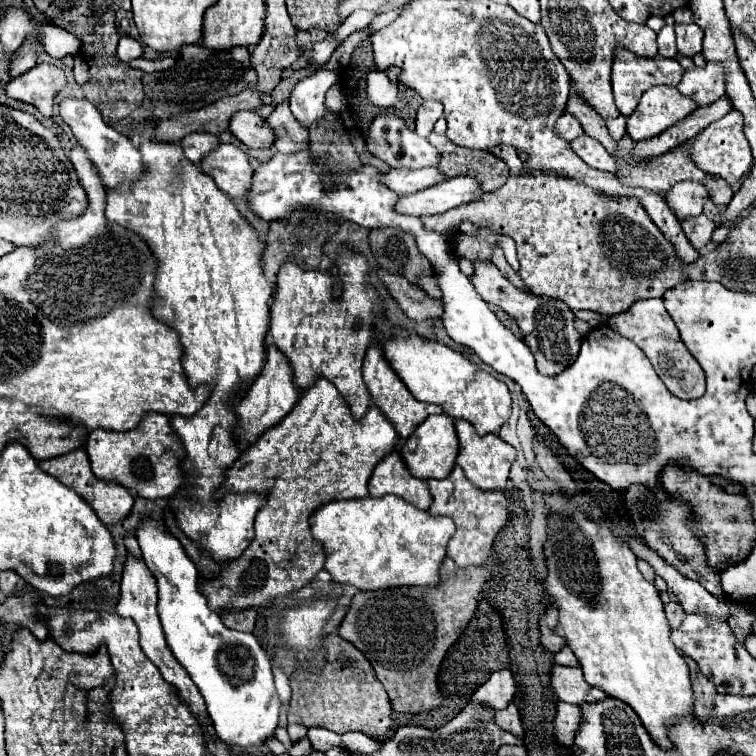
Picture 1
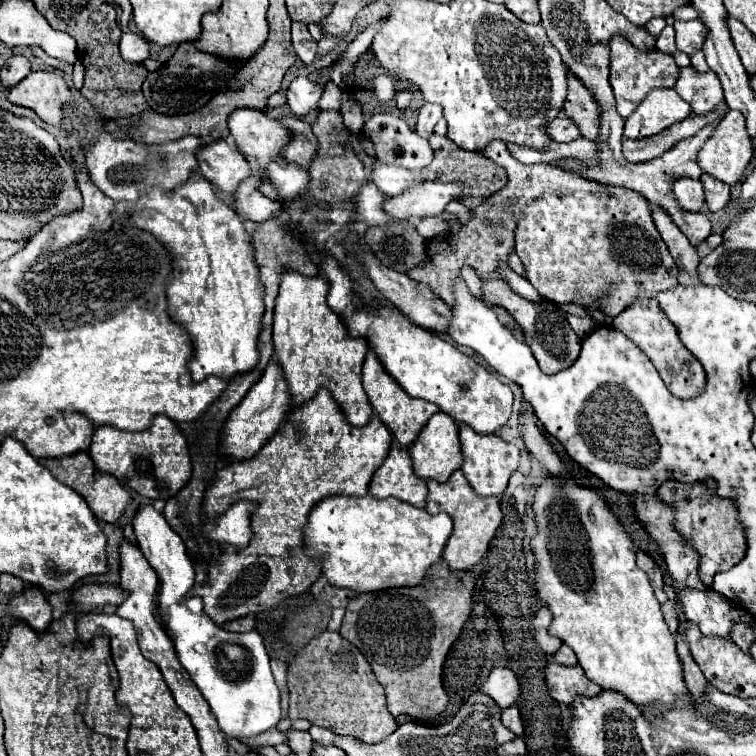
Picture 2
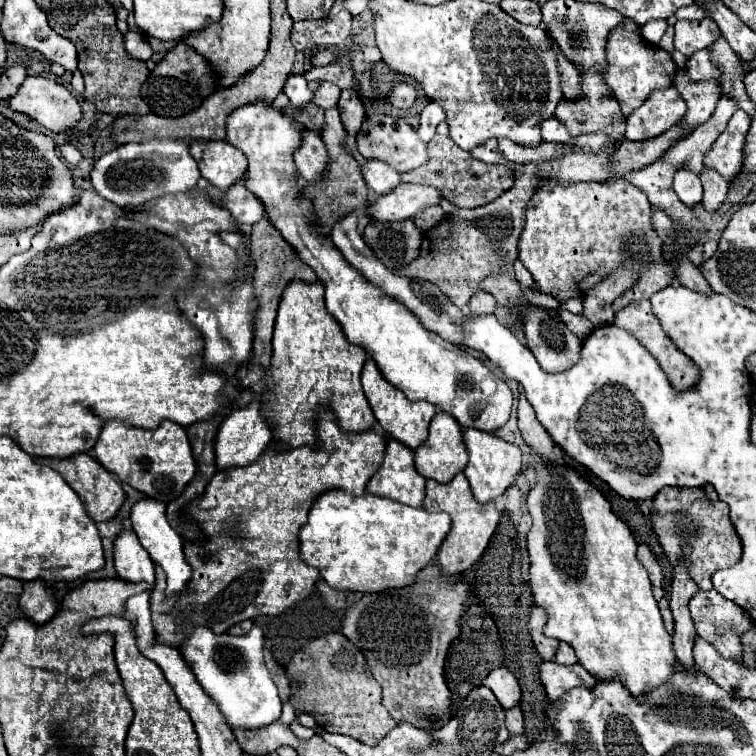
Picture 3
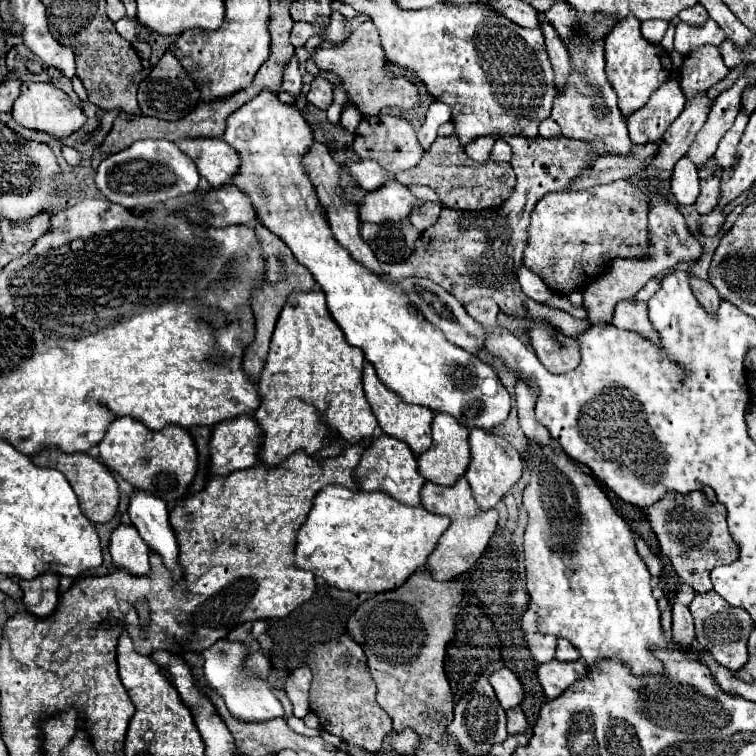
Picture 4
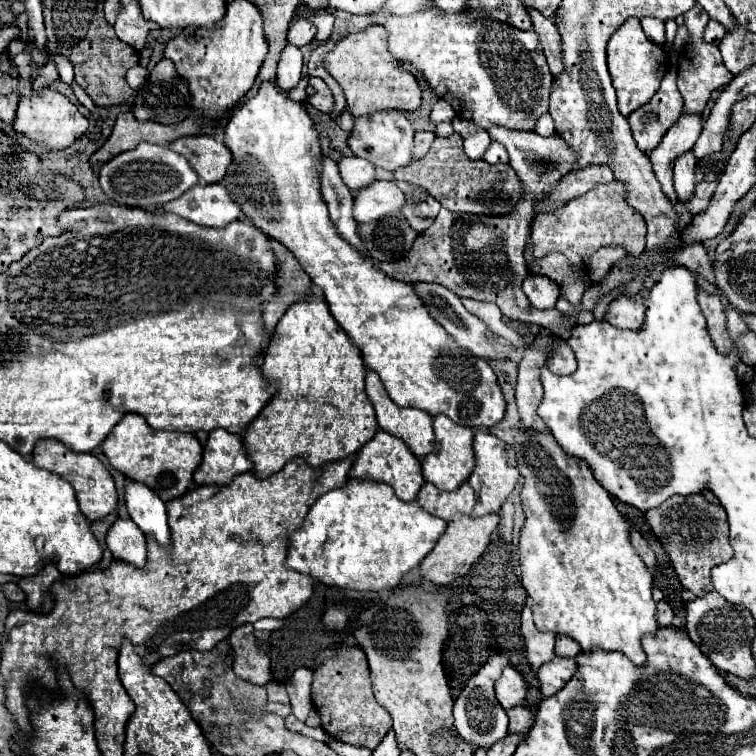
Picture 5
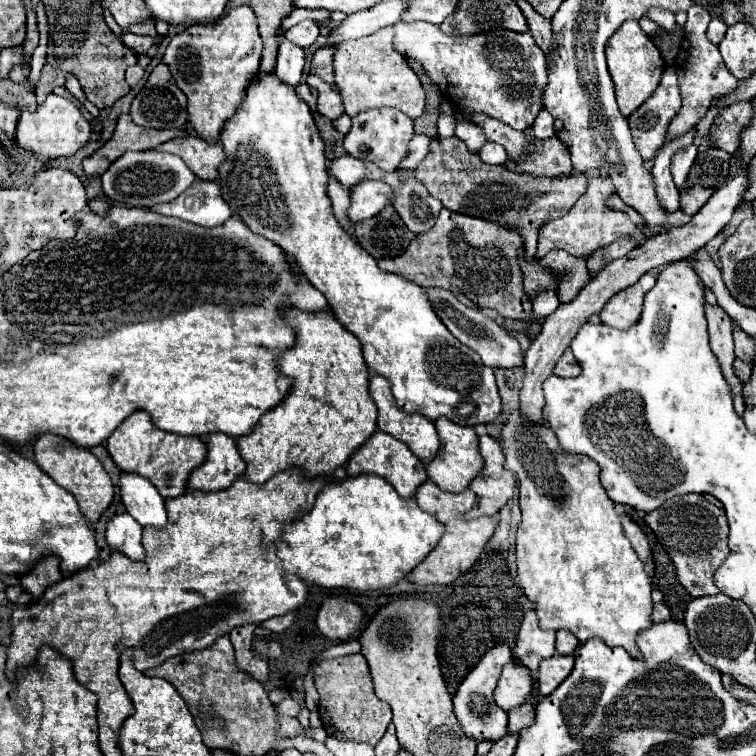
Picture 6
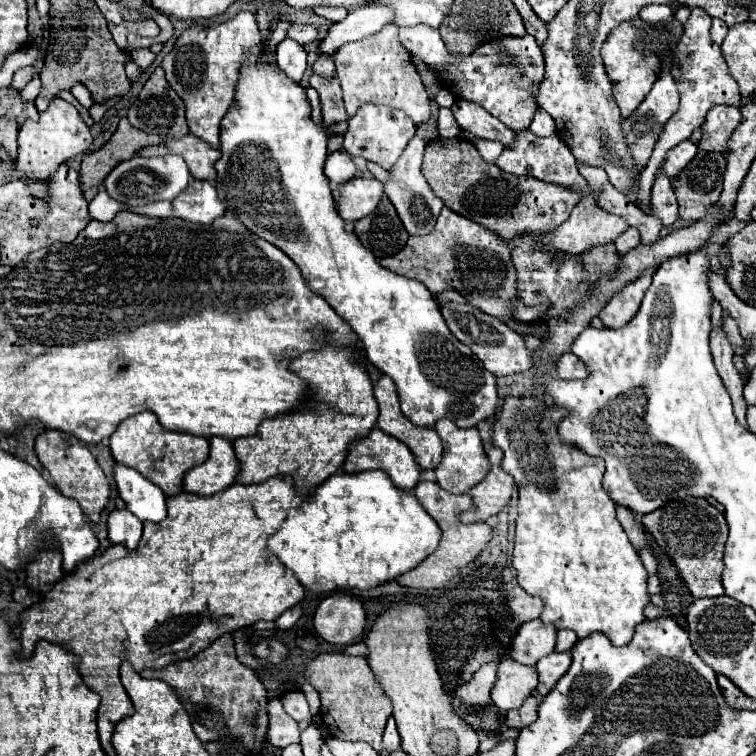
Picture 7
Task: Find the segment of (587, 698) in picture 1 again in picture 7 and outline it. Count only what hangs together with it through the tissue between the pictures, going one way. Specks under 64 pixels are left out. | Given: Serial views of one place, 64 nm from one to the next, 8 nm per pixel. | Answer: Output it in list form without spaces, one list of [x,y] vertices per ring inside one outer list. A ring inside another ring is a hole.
[[[552,652],[550,656],[544,656],[538,664],[536,664],[536,670],[538,670],[538,676],[540,676],[540,682],[538,682],[538,692],[542,696],[546,696],[554,686],[556,682],[568,672],[572,664],[572,656],[570,652]]]

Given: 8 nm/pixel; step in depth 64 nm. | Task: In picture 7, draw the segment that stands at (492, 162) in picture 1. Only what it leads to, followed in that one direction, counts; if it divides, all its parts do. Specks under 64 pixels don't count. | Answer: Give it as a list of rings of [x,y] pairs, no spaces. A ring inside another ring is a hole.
[[[436,138],[428,142],[422,174],[446,208],[492,228],[504,238],[514,238],[520,234],[538,236],[556,228],[556,224],[562,224],[570,216],[572,208],[582,198],[582,194],[572,188],[550,184],[532,176],[508,174],[496,164],[484,162],[476,152],[476,146],[460,138]]]

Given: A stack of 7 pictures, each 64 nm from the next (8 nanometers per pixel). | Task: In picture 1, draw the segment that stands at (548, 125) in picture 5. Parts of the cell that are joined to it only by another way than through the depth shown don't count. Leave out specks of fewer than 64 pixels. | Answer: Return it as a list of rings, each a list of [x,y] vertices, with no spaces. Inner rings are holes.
[[[562,114],[562,118],[556,122],[556,132],[560,132],[560,136],[564,136],[564,140],[572,142],[574,138],[578,138],[580,134],[584,134],[580,122],[576,120],[576,116],[572,114]]]

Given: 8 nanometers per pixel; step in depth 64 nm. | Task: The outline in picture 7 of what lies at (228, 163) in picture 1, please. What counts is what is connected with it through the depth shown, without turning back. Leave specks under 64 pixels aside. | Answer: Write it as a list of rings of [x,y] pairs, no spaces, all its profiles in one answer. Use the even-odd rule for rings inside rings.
[[[186,134],[182,138],[172,138],[166,140],[158,146],[152,148],[144,148],[138,152],[140,156],[158,156],[158,154],[178,154],[186,160],[190,172],[194,178],[198,180],[214,180],[216,178],[216,170],[214,164],[222,158],[222,152],[218,148],[208,146],[204,140]]]

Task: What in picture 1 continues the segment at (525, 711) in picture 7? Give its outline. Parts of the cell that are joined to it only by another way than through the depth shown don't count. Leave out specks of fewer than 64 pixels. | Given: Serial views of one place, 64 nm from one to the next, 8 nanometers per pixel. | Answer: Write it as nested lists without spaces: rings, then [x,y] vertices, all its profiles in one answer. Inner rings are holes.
[[[510,702],[506,708],[494,712],[494,722],[496,722],[502,730],[506,730],[506,732],[510,732],[510,734],[514,734],[514,736],[524,736],[524,728],[522,728],[522,720],[520,720],[518,708],[516,708],[512,702]]]

